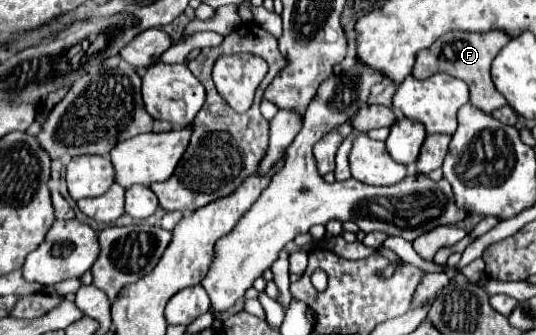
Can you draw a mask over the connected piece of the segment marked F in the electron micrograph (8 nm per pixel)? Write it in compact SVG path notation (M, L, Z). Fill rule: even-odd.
M451 31L439 37L429 49L423 49L415 57L413 75L417 79L427 79L435 73L449 73L453 77L463 79L469 85L471 91L471 103L479 107L485 113L491 113L499 107L503 107L507 101L505 97L495 89L489 69L495 55L509 43L509 37L503 31L491 31L491 33L467 33L467 31Z

